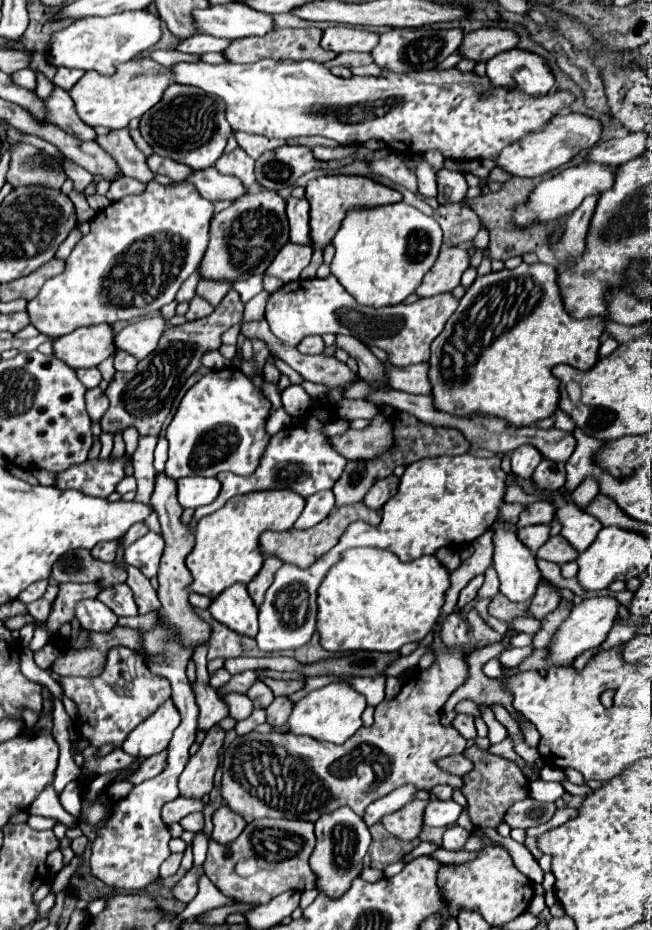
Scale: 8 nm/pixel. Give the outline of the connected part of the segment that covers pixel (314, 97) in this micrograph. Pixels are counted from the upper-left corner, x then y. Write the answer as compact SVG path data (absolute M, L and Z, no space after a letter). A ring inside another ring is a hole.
M260 60L254 64L176 64L172 68L174 80L178 84L198 86L204 92L214 92L226 102L226 120L230 122L232 130L248 132L248 134L262 134L268 138L294 138L294 136L324 136L342 146L350 144L364 144L368 140L382 140L394 152L404 156L420 156L430 150L442 152L446 160L476 160L488 158L496 160L498 154L518 142L524 140L532 132L544 130L548 122L562 110L568 108L576 98L570 90L552 90L548 94L528 96L522 90L514 88L494 88L484 78L470 76L470 72L462 72L458 68L448 70L420 70L420 72L406 72L398 74L392 70L380 68L380 76L350 76L340 78L334 76L324 64L302 60L302 62L276 62L276 60Z

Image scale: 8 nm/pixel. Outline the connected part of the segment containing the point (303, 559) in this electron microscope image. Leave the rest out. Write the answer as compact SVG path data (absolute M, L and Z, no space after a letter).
M358 502L358 506L344 506L344 510L332 510L332 514L324 522L320 522L314 528L308 528L308 530L290 528L286 532L264 532L260 536L260 550L262 550L264 556L276 556L284 564L294 564L298 568L310 568L318 558L322 558L328 550L332 550L338 544L340 536L356 520L364 520L366 524L378 526L380 514L376 510L368 510L362 502Z

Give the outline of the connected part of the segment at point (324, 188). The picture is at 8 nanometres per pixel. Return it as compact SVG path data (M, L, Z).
M322 176L322 178L308 182L306 200L310 202L310 238L312 238L314 246L324 248L332 242L332 238L338 232L340 222L346 218L348 210L396 204L402 200L402 194L396 190L390 190L382 184L376 184L370 178L362 178L362 176Z

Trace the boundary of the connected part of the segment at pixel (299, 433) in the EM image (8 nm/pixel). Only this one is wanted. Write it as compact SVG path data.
M312 406L310 412L316 412L316 414L306 414L304 426L290 426L272 436L272 442L268 444L268 450L264 452L264 458L256 474L252 474L252 478L240 478L228 472L218 474L216 478L220 480L222 490L216 502L196 508L192 522L188 522L188 528L194 530L200 516L216 512L218 508L226 504L226 500L238 494L250 494L250 492L260 492L260 490L292 490L292 492L298 492L302 498L308 498L310 494L316 494L320 490L332 490L332 486L342 476L348 464L348 460L332 446L330 438L322 432L322 428L336 418L336 412L330 406Z

